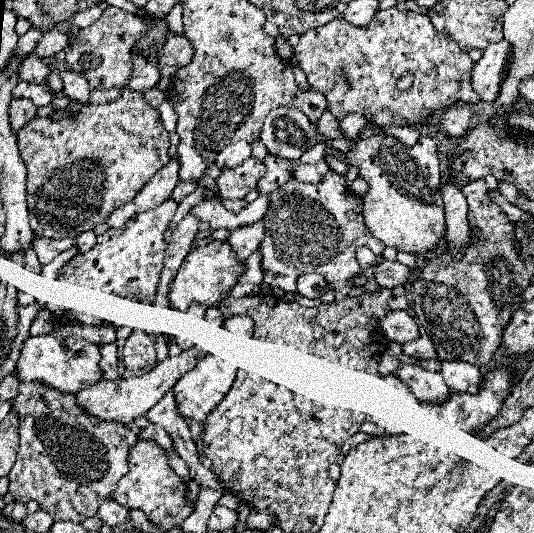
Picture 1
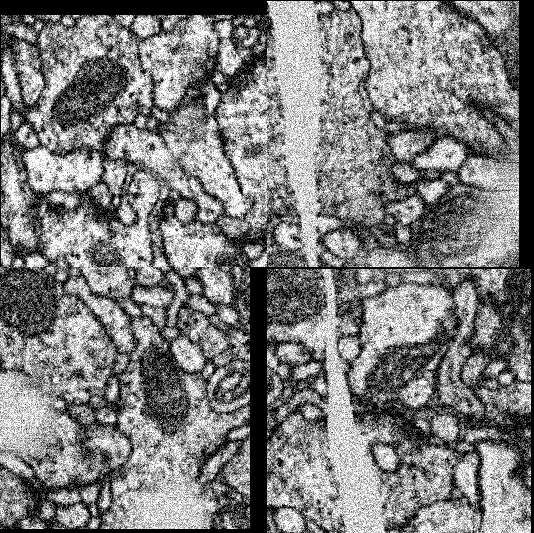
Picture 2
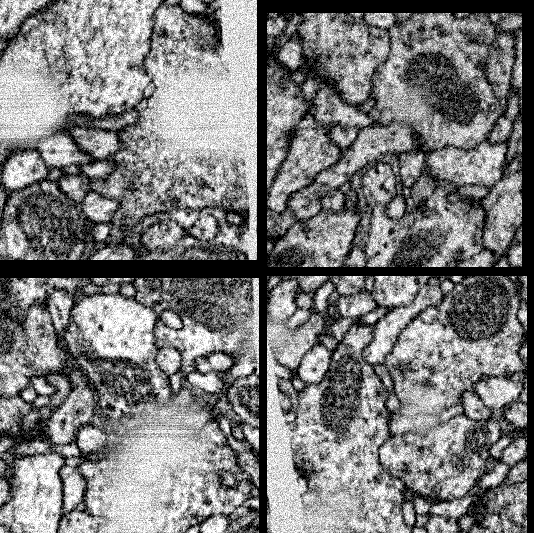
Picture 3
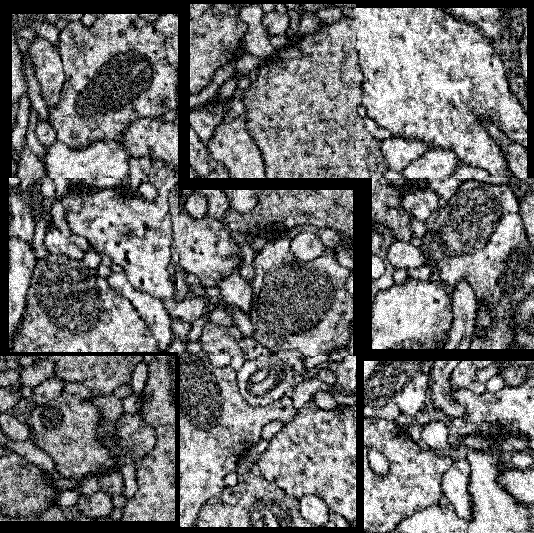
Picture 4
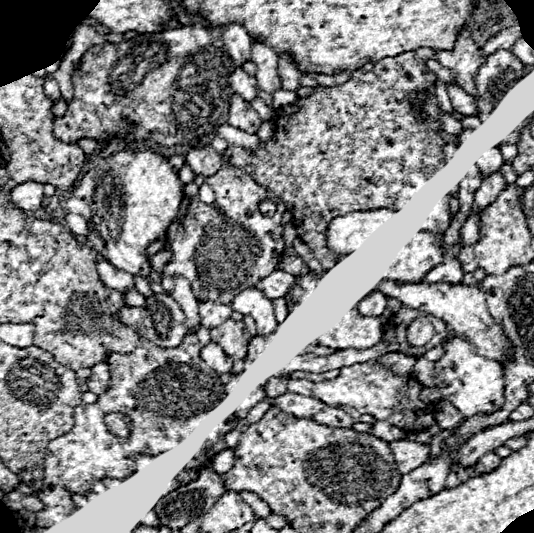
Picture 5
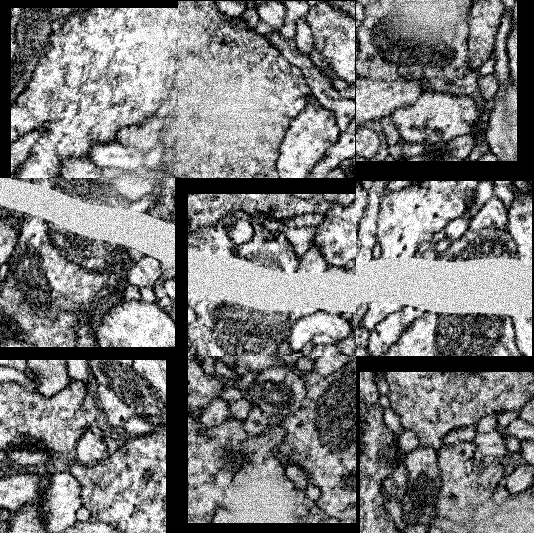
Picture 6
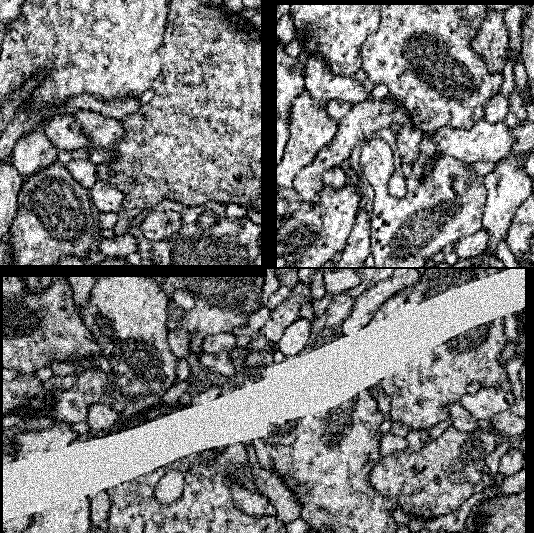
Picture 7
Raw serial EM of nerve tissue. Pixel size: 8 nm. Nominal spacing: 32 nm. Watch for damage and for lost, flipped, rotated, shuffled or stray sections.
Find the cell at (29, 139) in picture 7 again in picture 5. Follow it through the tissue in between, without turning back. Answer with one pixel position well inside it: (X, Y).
(237, 42)

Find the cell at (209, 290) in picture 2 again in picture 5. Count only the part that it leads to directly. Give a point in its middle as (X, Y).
(277, 284)

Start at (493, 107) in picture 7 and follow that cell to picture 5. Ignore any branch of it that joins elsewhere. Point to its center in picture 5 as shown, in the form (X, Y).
(525, 411)

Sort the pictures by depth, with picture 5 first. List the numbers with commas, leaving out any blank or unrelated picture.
5, 6, 1, 4, 2, 3, 7

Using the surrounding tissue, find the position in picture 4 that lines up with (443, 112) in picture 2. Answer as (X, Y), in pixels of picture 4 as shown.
(439, 121)

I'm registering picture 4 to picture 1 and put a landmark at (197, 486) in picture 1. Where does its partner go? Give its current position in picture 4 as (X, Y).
(245, 52)

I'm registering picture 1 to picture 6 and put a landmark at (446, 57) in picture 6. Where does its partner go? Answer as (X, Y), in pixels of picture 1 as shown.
(42, 427)

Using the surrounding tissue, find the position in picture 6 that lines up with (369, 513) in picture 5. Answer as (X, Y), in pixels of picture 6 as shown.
(516, 329)

